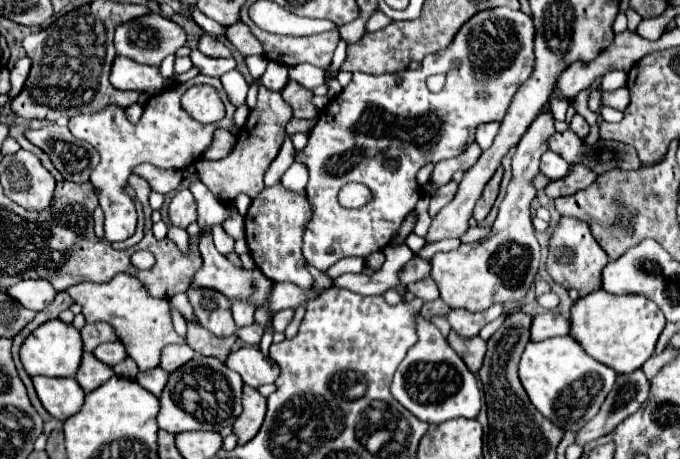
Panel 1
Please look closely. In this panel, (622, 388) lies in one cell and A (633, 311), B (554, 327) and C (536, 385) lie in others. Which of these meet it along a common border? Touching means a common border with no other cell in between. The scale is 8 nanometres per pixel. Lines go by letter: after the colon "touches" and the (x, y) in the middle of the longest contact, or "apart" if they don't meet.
A: touches (629, 372)
B: apart
C: touches (601, 404)

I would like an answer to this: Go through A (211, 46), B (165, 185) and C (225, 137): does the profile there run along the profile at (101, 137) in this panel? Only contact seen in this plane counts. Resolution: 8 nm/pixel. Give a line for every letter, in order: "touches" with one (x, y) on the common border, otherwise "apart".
A: apart
B: touches (155, 165)
C: touches (213, 137)

